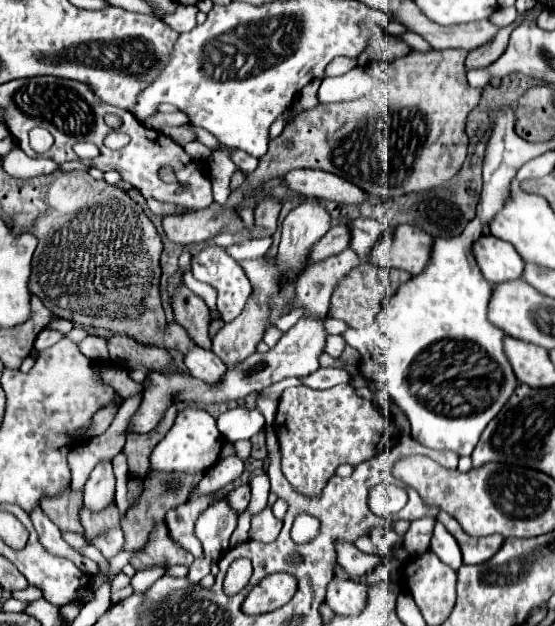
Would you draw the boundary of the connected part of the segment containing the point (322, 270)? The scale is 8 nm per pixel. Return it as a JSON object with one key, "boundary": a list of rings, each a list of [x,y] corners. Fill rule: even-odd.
{"boundary":[[[350,247],[338,255],[330,255],[322,261],[312,263],[306,269],[306,275],[302,275],[302,279],[298,281],[298,303],[294,303],[294,307],[304,305],[306,315],[324,315],[336,285],[358,265],[360,259]]]}

